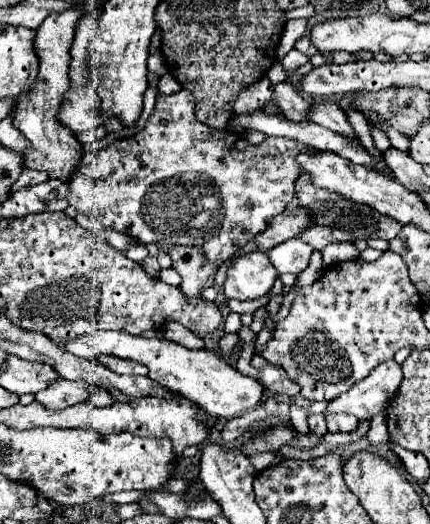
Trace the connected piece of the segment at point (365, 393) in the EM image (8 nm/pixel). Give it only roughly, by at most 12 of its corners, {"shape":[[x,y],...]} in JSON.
{"shape":[[388,360],[366,380],[330,400],[324,416],[360,420],[382,412],[396,394],[400,364]]}

